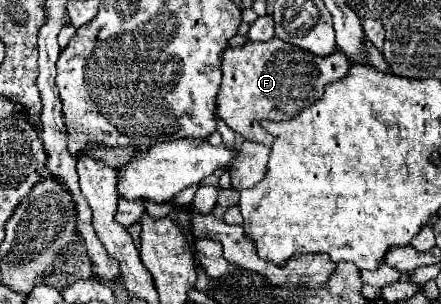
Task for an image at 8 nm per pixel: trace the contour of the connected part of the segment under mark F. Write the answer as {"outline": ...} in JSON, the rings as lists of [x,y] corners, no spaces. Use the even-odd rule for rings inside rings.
{"outline":[[[272,37],[270,41],[254,41],[246,43],[242,47],[228,47],[222,51],[222,85],[216,95],[216,115],[242,139],[262,143],[262,145],[272,145],[272,137],[264,133],[260,127],[262,119],[268,121],[288,121],[296,117],[304,107],[310,107],[316,99],[322,97],[324,87],[342,79],[348,73],[350,65],[344,61],[344,53],[336,51],[332,57],[316,57],[300,47],[294,47],[278,37]]]}

